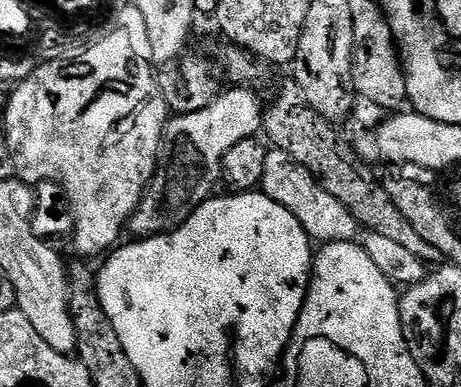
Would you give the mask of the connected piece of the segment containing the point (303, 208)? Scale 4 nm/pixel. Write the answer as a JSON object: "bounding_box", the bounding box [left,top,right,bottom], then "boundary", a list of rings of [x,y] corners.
{"bounding_box":[261,149,361,244],"boundary":[[[278,149],[268,150],[261,191],[273,201],[277,201],[277,205],[285,205],[285,209],[289,209],[289,213],[293,213],[293,217],[301,221],[305,233],[312,241],[320,244],[350,243],[360,234],[361,228],[353,213],[349,213],[349,209],[345,209],[345,205],[341,205],[341,201],[337,201],[333,193],[326,191],[315,175],[309,173],[309,169],[293,162],[289,153]]]}

